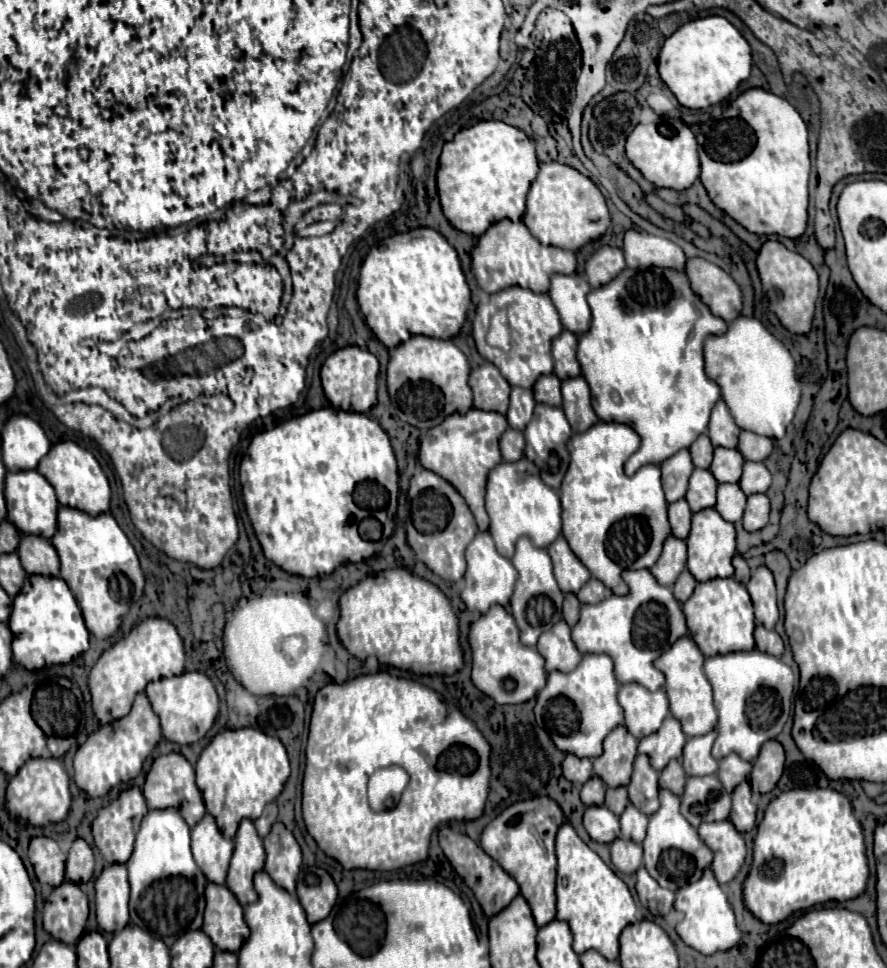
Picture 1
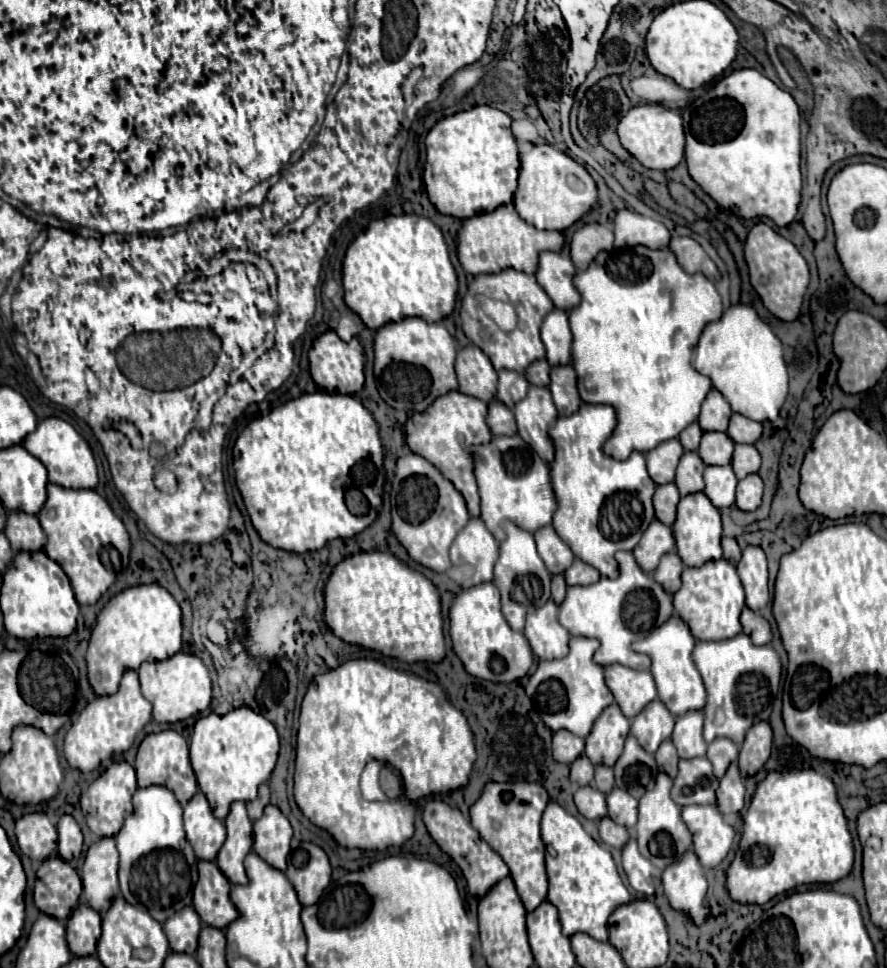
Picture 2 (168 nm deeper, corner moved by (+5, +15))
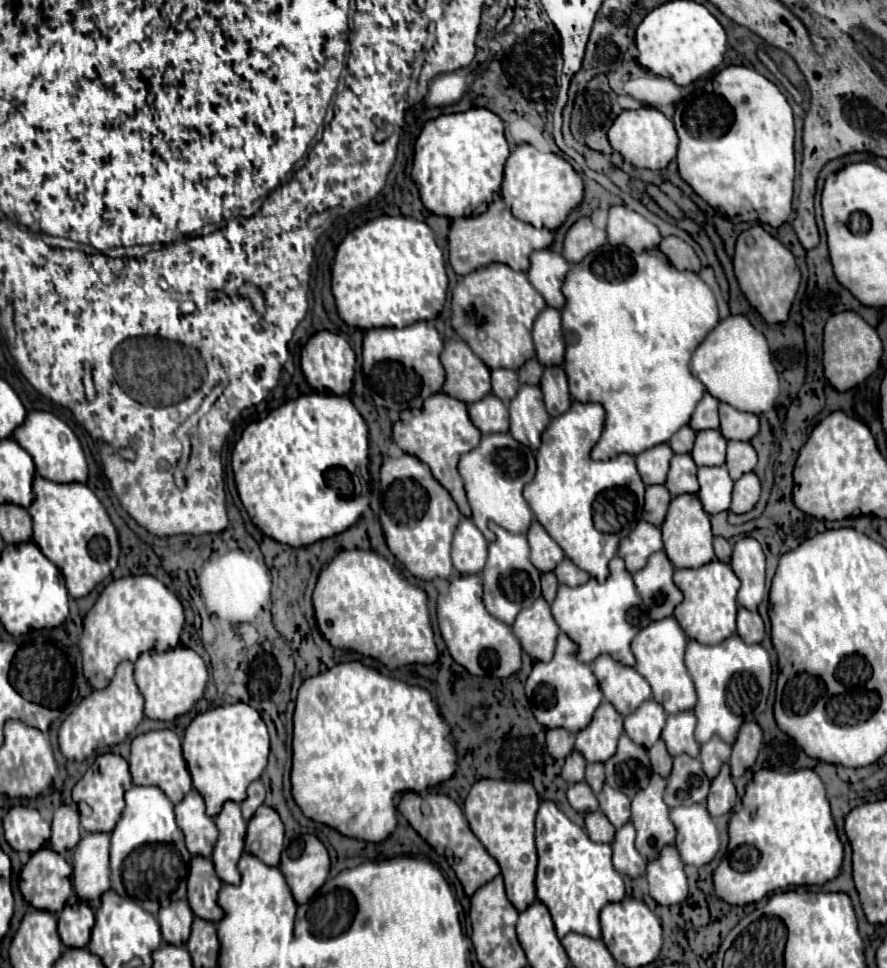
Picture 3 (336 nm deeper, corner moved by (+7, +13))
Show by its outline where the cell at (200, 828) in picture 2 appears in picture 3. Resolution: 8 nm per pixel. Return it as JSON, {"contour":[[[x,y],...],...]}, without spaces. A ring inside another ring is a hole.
{"contour":[[[191,789],[189,795],[181,803],[175,805],[177,825],[185,833],[185,843],[191,855],[211,857],[213,847],[217,843],[217,825],[205,813],[205,801],[199,791]]]}

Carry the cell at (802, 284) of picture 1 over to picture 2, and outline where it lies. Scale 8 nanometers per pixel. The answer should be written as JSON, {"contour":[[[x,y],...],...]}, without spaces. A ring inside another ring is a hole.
{"contour":[[[757,223],[745,241],[745,261],[749,267],[749,279],[759,293],[763,305],[781,321],[795,321],[801,309],[803,293],[809,285],[809,267],[797,247],[775,233],[769,225]]]}

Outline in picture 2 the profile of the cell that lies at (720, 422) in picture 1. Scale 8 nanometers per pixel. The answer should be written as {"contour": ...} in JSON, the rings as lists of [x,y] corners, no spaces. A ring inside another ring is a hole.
{"contour":[[[711,389],[711,393],[707,393],[703,405],[701,405],[701,413],[699,413],[699,427],[703,431],[725,431],[729,417],[731,417],[731,407],[725,401],[725,397]]]}

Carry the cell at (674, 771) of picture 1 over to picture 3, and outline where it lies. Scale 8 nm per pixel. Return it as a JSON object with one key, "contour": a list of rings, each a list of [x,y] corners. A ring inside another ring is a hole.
{"contour":[[[659,739],[651,749],[649,749],[649,757],[651,757],[651,763],[653,763],[653,771],[661,777],[667,777],[671,773],[671,755],[665,747],[665,743]]]}

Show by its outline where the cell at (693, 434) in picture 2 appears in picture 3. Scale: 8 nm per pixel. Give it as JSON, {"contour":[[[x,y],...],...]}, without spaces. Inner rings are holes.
{"contour":[[[689,425],[681,427],[681,431],[677,431],[677,435],[673,435],[673,439],[669,439],[673,453],[691,453],[693,443],[695,443],[695,431]]]}

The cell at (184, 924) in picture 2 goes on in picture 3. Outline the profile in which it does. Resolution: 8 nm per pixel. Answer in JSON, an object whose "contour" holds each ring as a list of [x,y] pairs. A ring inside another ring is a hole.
{"contour":[[[177,901],[177,903],[171,903],[169,907],[159,909],[157,921],[161,925],[161,937],[165,943],[181,947],[189,941],[193,911],[187,901]]]}

